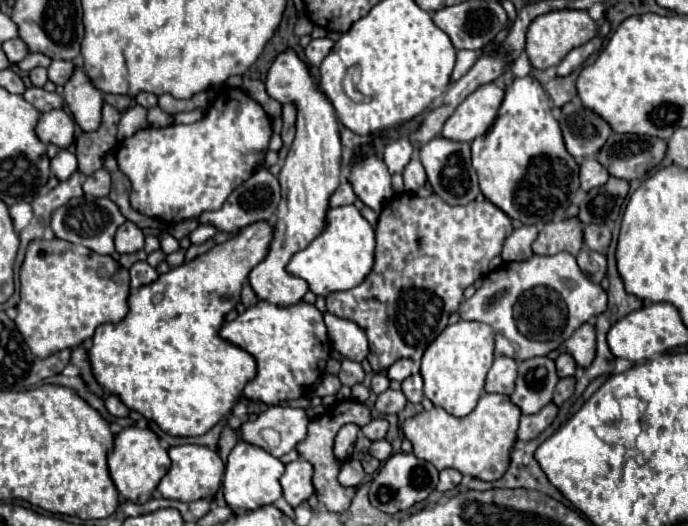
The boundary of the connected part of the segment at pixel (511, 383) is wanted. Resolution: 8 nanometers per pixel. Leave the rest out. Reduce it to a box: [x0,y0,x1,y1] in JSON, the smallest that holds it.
[485,355,517,395]

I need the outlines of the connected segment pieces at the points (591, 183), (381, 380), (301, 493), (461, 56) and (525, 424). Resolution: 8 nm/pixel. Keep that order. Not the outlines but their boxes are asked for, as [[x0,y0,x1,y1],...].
[[579,159,609,191],[371,373,389,395],[281,459,313,507],[453,49,481,81],[519,401,559,441]]

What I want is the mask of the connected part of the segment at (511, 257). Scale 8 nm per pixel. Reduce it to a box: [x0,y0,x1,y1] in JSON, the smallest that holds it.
[501,225,539,261]

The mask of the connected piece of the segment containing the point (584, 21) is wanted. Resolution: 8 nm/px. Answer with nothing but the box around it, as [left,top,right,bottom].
[525,9,597,71]

